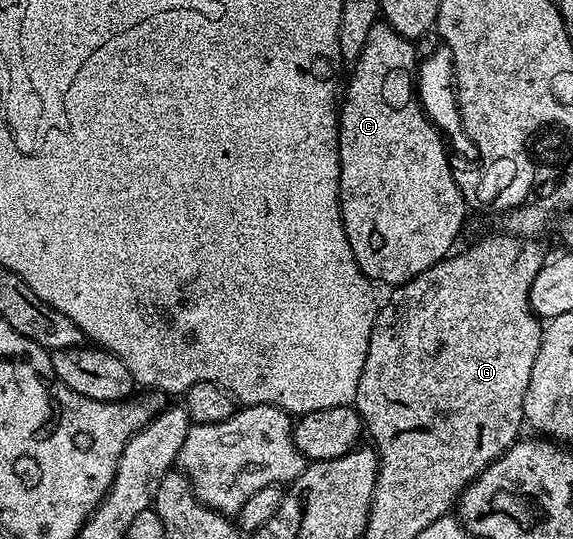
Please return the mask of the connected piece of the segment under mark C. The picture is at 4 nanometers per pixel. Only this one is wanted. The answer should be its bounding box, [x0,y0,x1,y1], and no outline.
[337,22,469,286]

